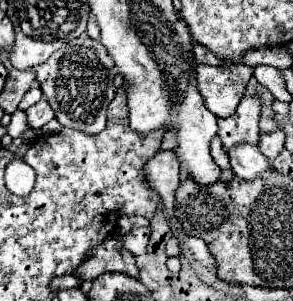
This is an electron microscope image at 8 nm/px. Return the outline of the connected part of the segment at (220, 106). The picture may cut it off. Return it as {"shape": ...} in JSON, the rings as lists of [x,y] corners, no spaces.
{"shape":[[[243,64],[197,66],[199,92],[203,94],[207,108],[219,118],[229,118],[235,112],[251,76],[253,68]]]}

